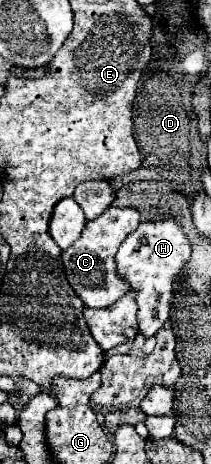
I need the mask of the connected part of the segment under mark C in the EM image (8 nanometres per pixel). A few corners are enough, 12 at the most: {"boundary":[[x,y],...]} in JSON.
{"boundary":[[109,207],[63,251],[67,281],[87,307],[129,291],[115,251],[137,209]]}

